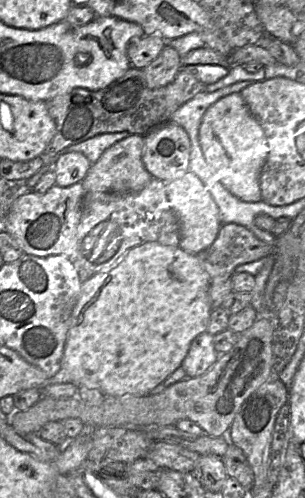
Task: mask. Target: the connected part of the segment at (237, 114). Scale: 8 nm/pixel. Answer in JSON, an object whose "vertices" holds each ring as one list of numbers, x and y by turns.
{"vertices":[[232,95,219,99,203,118,200,144,218,179,242,197,261,197,259,175,269,152,268,136,244,99]]}

